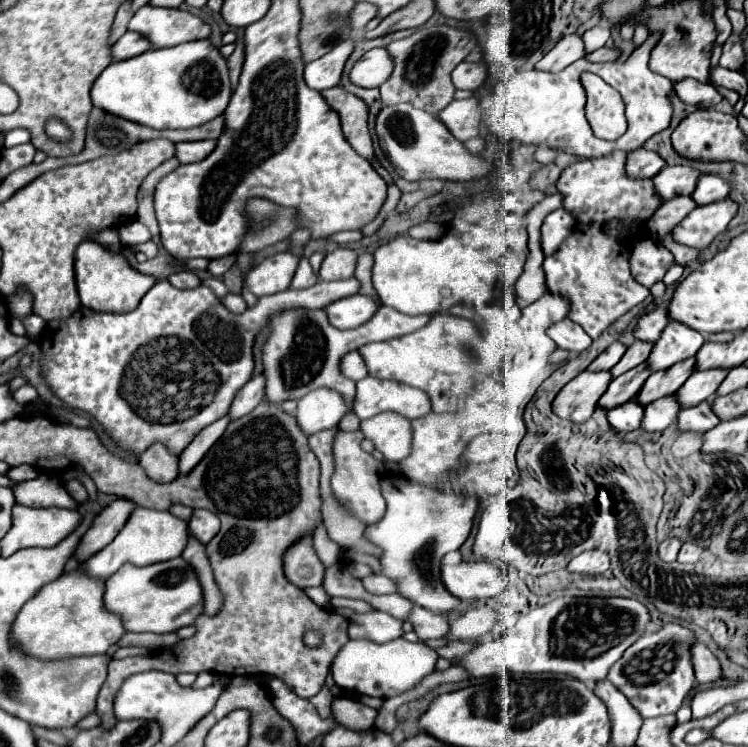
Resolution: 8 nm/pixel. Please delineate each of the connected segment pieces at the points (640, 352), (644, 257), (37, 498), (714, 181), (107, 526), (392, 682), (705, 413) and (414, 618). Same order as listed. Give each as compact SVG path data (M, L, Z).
M635 341L635 343L625 351L625 357L611 369L611 375L617 377L617 375L621 375L623 371L629 371L629 369L637 367L639 363L647 361L651 349L653 349L651 343L647 343L647 341Z
M637 241L631 255L631 273L641 285L651 287L653 283L663 279L673 263L675 257L665 247L645 245L645 241Z
M41 475L33 481L23 481L15 489L15 499L21 505L35 505L35 507L65 507L75 509L75 499L67 493L59 479L51 479Z
M707 173L707 175L699 177L699 183L697 183L697 189L693 191L693 197L695 197L695 201L699 201L699 205L705 205L711 201L725 199L729 193L731 193L729 181L721 179L715 173Z
M121 497L121 499L115 499L113 503L109 503L93 519L93 525L83 535L83 539L81 539L81 543L79 543L77 551L75 551L79 563L87 561L91 555L101 551L107 543L111 543L115 533L121 531L121 527L127 523L127 519L129 519L129 515L133 513L135 507L137 505L127 497Z
M353 639L337 653L331 663L331 675L337 687L369 697L395 697L411 687L415 687L425 675L435 671L435 661L439 655L427 647L423 641L409 643L405 639L395 639L391 643L371 643L367 639Z
M709 399L701 401L695 407L681 409L681 413L679 413L679 429L681 431L701 431L701 433L705 433L705 431L713 429L715 425L719 425L719 417L713 413Z
M413 607L409 621L413 623L415 633L419 635L419 639L443 639L449 633L449 621L447 617L433 613L429 609L423 607Z

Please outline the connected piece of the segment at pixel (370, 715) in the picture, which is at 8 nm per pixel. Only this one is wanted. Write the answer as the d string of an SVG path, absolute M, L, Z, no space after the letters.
M337 697L333 701L333 715L341 725L345 725L353 731L367 731L367 729L373 727L377 711L363 705L361 701L347 699L347 697Z

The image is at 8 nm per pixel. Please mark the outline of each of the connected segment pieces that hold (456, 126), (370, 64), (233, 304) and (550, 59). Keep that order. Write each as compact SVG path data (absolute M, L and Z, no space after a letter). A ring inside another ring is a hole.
M455 91L455 99L463 99L463 101L451 101L443 111L437 113L439 121L459 141L467 141L471 137L477 137L479 101L471 95L473 93L469 93L469 91Z
M371 49L353 65L349 81L357 87L379 87L389 75L391 55L385 49Z
M229 293L225 299L223 299L223 305L231 311L231 313L243 313L247 309L245 305L245 299L241 295L235 295L235 293Z
M567 35L563 37L555 49L551 49L549 53L543 55L543 59L539 61L539 65L535 65L535 69L539 71L563 71L567 65L571 65L573 61L585 57L585 49L583 49L583 41L579 35Z

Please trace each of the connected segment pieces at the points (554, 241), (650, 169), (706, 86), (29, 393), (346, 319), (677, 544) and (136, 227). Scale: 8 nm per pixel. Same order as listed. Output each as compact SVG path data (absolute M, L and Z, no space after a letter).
M559 207L557 211L551 211L541 227L541 249L545 255L553 255L559 245L563 243L563 239L573 231L575 219L563 209Z
M637 149L637 151L627 155L627 173L629 173L629 177L639 177L639 179L655 177L663 169L663 165L665 165L665 161L655 151Z
M679 81L675 83L675 93L683 103L695 105L695 107L699 105L713 107L723 99L711 83L699 83L699 81Z
M23 385L23 387L19 387L15 393L13 393L13 397L15 397L15 401L17 403L21 403L21 405L27 405L27 403L33 403L35 399L37 399L37 391L35 391L35 387L33 385Z
M351 295L331 303L325 313L333 327L337 329L355 329L367 323L377 311L377 303L365 295Z
M671 537L671 539L665 539L661 545L659 545L659 557L663 559L663 561L667 561L667 563L671 563L671 561L675 561L677 559L677 553L679 553L679 549L681 549L681 541L679 539L675 539L675 537Z
M135 220L119 229L119 237L121 237L121 243L127 247L127 245L137 245L137 243L149 241L151 233L145 225L141 225L139 221Z

